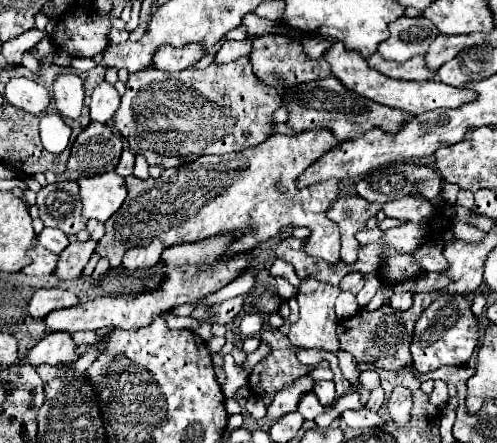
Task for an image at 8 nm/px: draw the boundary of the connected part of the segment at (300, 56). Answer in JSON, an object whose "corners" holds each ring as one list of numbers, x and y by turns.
{"corners":[[266,34,254,38,254,48,250,52,250,62,254,66,254,74,268,86,274,86,278,92,284,92,286,88,302,82,312,82,312,80,322,80,330,76,330,66,326,60,310,60,302,46,296,44,292,38,284,34]]}

